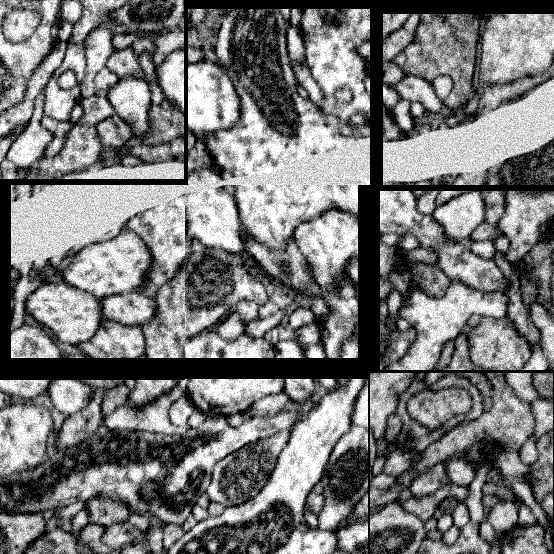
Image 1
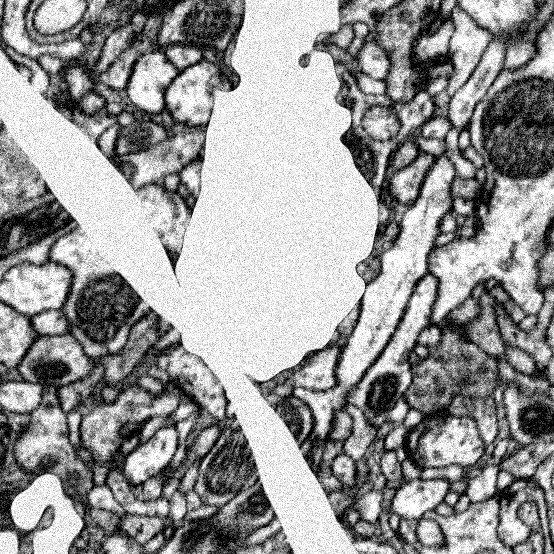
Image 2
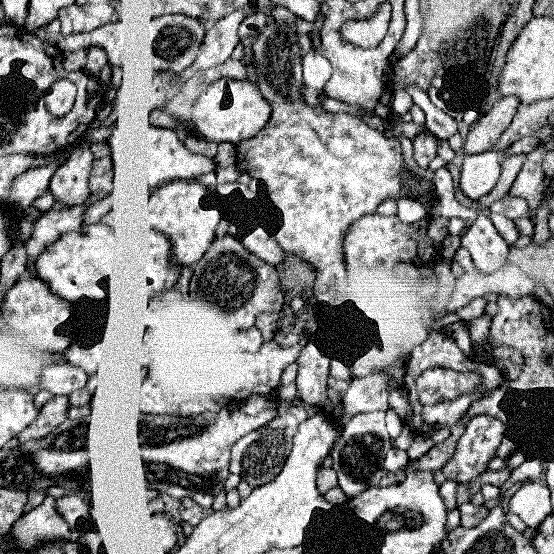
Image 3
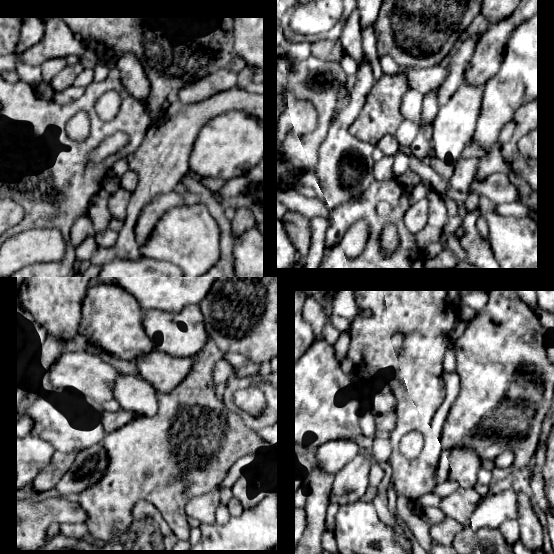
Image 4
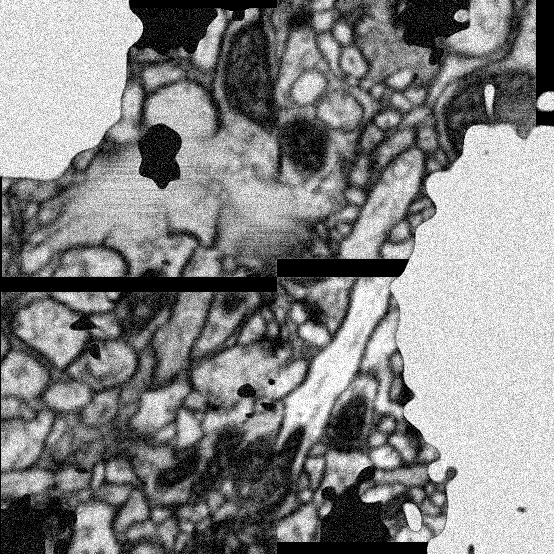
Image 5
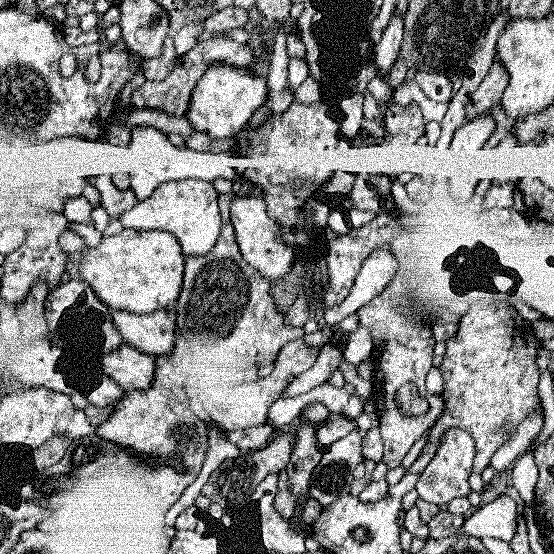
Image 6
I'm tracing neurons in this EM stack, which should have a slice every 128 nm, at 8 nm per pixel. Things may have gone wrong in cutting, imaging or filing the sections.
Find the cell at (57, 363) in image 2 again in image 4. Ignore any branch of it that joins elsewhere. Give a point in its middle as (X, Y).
(163, 372)

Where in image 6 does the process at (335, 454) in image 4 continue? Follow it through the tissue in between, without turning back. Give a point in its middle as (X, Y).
(329, 432)

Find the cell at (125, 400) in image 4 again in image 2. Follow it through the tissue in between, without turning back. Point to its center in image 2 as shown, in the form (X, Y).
(19, 398)

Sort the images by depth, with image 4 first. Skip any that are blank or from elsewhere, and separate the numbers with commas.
4, 6, 3, 1, 5, 2

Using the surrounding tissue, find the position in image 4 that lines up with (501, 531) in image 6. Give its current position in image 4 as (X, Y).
(514, 518)

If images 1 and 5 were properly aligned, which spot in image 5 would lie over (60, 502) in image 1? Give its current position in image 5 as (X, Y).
(68, 493)

